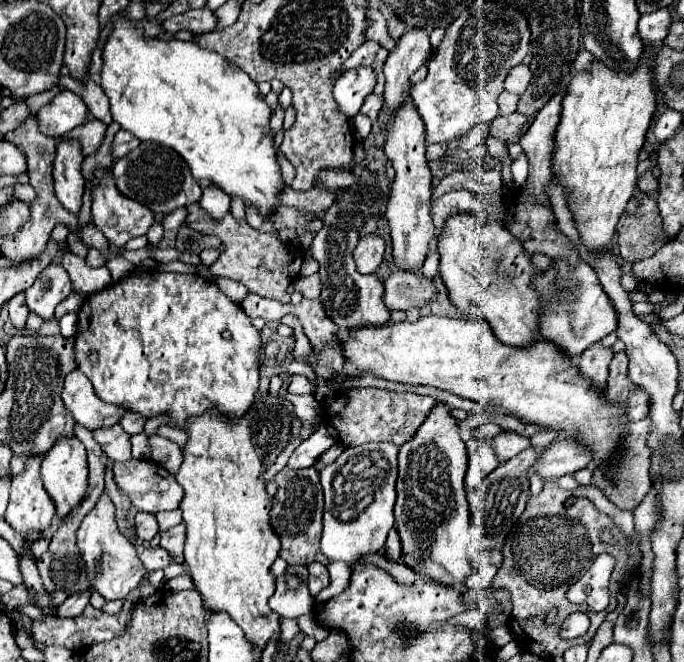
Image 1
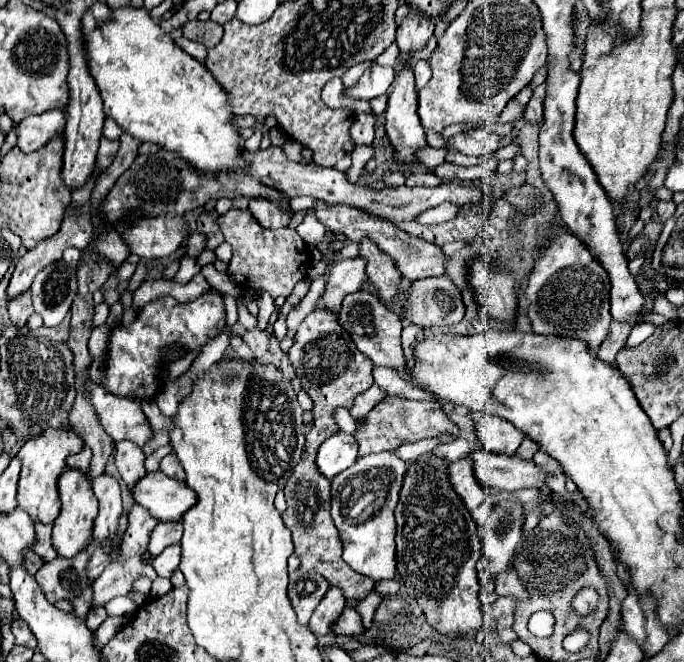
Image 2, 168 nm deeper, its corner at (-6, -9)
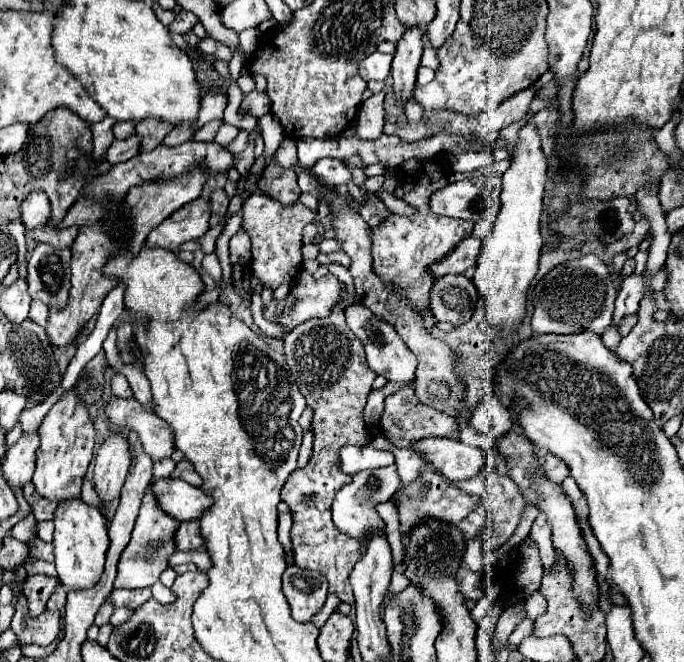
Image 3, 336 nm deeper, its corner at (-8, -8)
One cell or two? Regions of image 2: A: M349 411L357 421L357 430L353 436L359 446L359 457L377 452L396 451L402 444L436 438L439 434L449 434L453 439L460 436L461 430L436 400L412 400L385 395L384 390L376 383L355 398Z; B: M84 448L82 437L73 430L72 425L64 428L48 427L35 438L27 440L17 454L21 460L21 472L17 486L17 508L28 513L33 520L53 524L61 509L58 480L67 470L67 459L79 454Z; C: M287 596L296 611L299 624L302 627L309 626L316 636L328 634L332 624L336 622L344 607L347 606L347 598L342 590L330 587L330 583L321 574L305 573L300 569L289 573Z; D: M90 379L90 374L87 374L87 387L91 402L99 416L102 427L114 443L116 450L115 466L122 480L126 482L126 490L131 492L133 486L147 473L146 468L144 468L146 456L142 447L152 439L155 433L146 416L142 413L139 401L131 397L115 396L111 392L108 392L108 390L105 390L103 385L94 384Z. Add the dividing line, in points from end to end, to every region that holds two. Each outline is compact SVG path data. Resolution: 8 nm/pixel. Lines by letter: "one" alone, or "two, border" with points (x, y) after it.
A: two, border (385, 395), (363, 418), (357, 421)
B: one
C: two, border (330, 587), (312, 612), (308, 625)
D: two, border (114, 444), (127, 439), (141, 448)

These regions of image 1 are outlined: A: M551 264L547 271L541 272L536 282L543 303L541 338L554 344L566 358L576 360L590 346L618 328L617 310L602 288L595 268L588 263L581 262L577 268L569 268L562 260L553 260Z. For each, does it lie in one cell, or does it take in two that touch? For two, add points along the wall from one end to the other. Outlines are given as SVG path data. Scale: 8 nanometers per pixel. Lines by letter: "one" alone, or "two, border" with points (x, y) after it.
A: one

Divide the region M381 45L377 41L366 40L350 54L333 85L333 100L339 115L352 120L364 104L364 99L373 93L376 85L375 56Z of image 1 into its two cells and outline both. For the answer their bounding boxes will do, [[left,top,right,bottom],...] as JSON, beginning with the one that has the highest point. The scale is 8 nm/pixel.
[[338,40,381,74],[333,66,376,120]]

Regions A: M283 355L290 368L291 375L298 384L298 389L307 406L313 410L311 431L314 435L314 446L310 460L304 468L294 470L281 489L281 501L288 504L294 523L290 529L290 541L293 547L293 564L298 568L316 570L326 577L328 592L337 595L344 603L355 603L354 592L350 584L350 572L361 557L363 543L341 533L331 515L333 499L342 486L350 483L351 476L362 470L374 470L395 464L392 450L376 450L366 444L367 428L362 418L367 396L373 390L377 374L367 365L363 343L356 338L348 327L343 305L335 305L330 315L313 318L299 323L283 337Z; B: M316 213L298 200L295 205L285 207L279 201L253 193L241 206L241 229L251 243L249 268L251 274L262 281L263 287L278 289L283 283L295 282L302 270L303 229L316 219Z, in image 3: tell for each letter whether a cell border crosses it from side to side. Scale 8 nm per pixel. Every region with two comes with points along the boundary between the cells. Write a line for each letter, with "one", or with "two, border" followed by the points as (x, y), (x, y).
A: two, border (365, 444), (344, 444), (337, 452), (339, 469), (350, 476)
B: one

